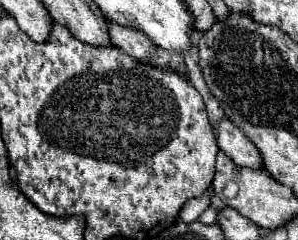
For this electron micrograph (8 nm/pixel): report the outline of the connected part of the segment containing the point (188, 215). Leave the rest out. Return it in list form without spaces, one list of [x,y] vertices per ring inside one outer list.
[[[209,188],[203,196],[185,202],[185,206],[181,208],[179,218],[181,218],[183,222],[193,222],[193,220],[197,220],[197,218],[203,214],[203,210],[209,208],[209,204],[211,204],[211,196],[213,196],[213,188]]]

